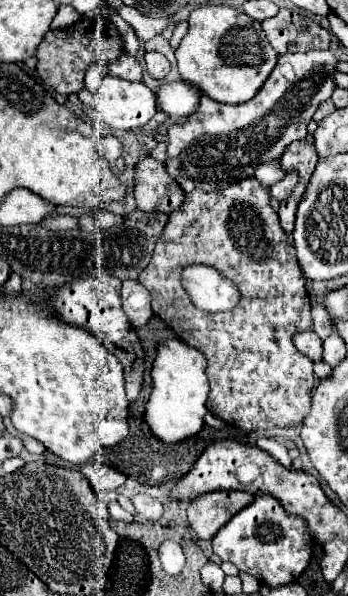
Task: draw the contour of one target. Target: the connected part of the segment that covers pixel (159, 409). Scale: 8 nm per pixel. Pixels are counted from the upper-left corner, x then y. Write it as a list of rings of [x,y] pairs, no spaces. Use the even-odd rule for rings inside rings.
[[[170,338],[158,344],[158,354],[152,366],[152,394],[146,402],[146,424],[150,432],[166,444],[174,444],[198,434],[204,426],[206,398],[208,398],[208,378],[206,378],[206,358],[192,346]]]

